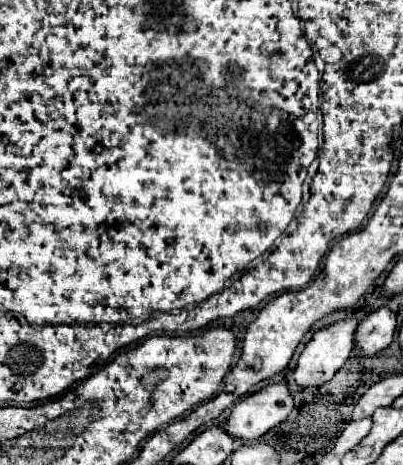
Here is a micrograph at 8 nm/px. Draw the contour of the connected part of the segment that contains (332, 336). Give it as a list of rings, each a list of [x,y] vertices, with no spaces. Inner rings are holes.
[[[345,319],[345,321],[339,321],[335,325],[329,325],[329,327],[323,327],[319,329],[313,339],[305,345],[303,353],[299,355],[299,361],[297,361],[297,367],[293,371],[293,379],[295,379],[295,385],[299,387],[299,391],[303,389],[309,389],[309,387],[321,387],[325,385],[327,381],[331,381],[331,377],[345,365],[345,361],[351,357],[351,351],[353,351],[353,333],[357,329],[357,319]]]

